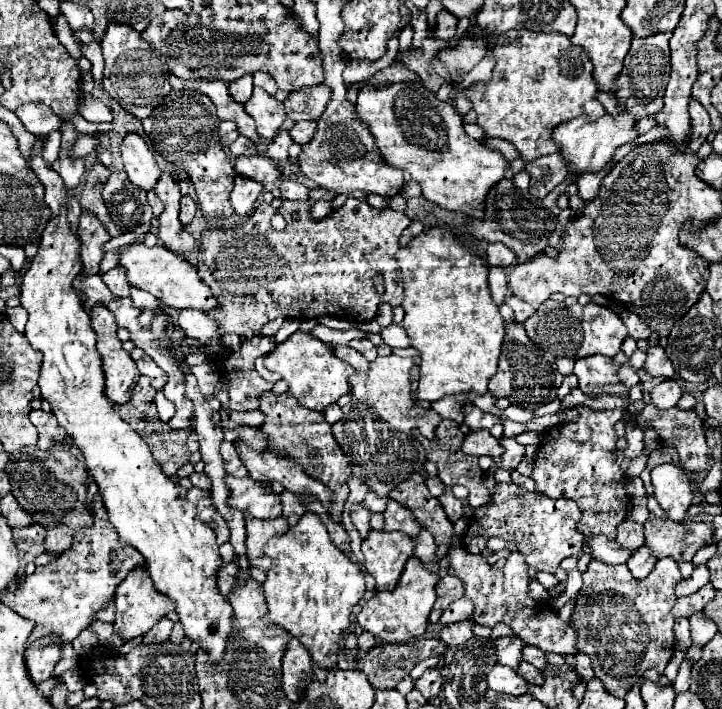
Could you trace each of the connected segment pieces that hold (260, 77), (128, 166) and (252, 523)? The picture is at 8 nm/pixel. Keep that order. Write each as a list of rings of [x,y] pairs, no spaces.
[[[255,73],[253,75],[253,83],[255,83],[255,87],[261,87],[261,89],[265,89],[267,93],[271,93],[271,95],[275,95],[275,91],[277,91],[277,83],[275,83],[275,79],[269,75],[269,73]]]
[[[137,133],[125,135],[125,139],[121,143],[121,155],[123,155],[125,171],[131,179],[131,183],[135,183],[137,187],[141,187],[145,191],[153,189],[161,175],[161,169],[159,169],[155,157],[151,155],[149,147]]]
[[[245,515],[245,523],[247,523],[247,539],[245,539],[247,561],[267,573],[271,561],[263,557],[263,547],[271,537],[281,535],[283,531],[287,531],[289,525],[283,517],[273,519],[273,521],[259,521],[251,515]]]

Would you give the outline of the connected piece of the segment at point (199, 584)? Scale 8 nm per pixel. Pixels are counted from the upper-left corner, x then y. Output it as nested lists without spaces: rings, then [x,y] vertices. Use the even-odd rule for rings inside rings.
[[[67,207],[61,209],[59,217],[51,219],[41,235],[39,251],[31,261],[31,267],[23,275],[21,283],[21,305],[29,313],[29,321],[25,327],[25,337],[31,347],[43,353],[43,365],[39,375],[39,389],[41,399],[51,403],[51,409],[61,427],[75,439],[75,445],[81,449],[85,457],[85,467],[91,471],[95,483],[99,485],[99,493],[103,495],[103,505],[109,513],[109,521],[115,525],[119,539],[135,547],[147,561],[147,571],[155,583],[155,589],[169,599],[175,601],[175,611],[179,613],[179,621],[185,629],[185,635],[199,645],[199,649],[207,651],[209,663],[223,665],[225,651],[233,631],[233,609],[223,595],[219,595],[217,587],[217,573],[219,565],[225,561],[219,555],[219,545],[215,541],[213,529],[203,523],[197,513],[195,505],[187,501],[187,489],[175,485],[153,459],[145,441],[135,433],[129,423],[125,423],[111,407],[109,399],[105,397],[105,383],[101,371],[101,359],[95,349],[95,331],[91,327],[89,313],[83,309],[75,289],[73,279],[81,271],[79,259],[79,239],[71,233],[67,221]]]

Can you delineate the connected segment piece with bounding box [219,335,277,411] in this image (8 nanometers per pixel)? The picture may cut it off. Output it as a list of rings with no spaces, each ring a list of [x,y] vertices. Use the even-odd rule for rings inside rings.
[[[251,337],[241,343],[239,351],[233,351],[225,355],[223,361],[219,361],[219,371],[223,371],[229,377],[229,409],[233,411],[253,411],[259,403],[259,395],[265,391],[271,391],[271,383],[267,383],[263,377],[255,371],[255,359],[263,353],[269,353],[275,349],[273,337]]]

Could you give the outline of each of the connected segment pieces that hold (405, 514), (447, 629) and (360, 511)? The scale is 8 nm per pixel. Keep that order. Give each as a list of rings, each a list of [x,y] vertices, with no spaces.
[[[389,499],[389,503],[387,503],[383,519],[385,519],[385,531],[403,531],[409,537],[415,537],[421,529],[419,523],[415,521],[413,513],[407,511],[407,507],[399,505],[393,499]]]
[[[473,619],[445,625],[441,629],[441,641],[445,641],[447,645],[461,645],[461,643],[465,643],[465,641],[469,641],[473,637],[473,627],[475,625],[477,623]]]
[[[355,505],[355,507],[351,509],[351,521],[353,521],[355,529],[359,531],[361,539],[367,539],[367,533],[369,533],[369,529],[371,529],[369,517],[371,517],[371,513],[369,513],[369,509],[365,509],[363,505]]]

